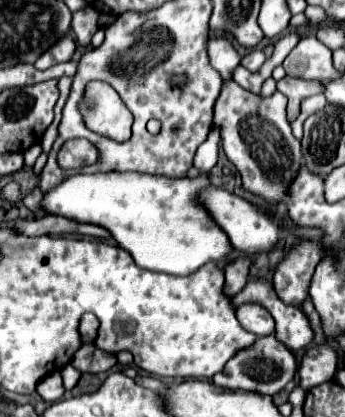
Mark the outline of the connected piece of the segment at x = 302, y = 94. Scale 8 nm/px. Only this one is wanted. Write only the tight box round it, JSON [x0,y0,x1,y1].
[278,76,326,122]

